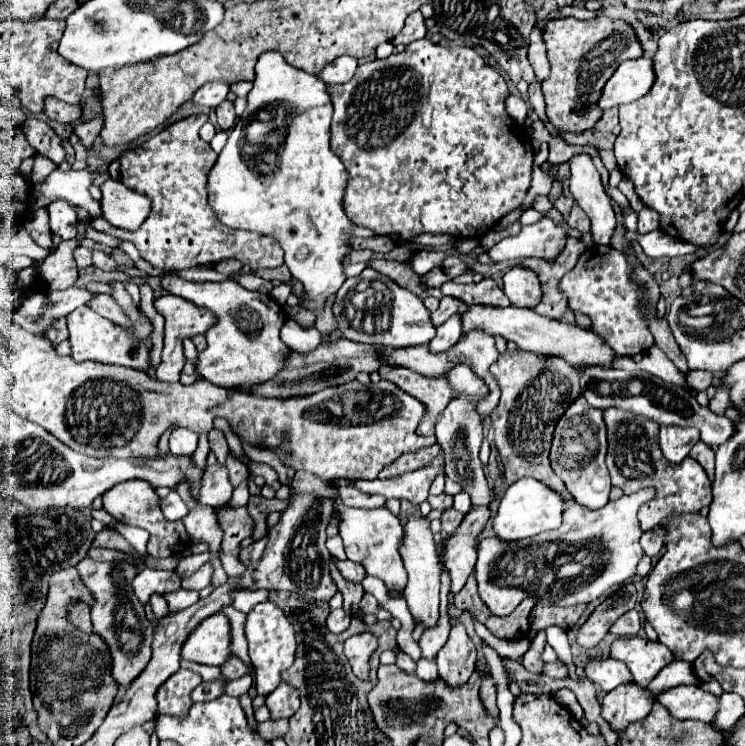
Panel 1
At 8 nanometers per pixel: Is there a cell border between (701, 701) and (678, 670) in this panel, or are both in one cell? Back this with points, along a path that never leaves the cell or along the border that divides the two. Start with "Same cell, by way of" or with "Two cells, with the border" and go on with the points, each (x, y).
Two cells, with the border (655, 700), (659, 695), (661, 695), (662, 692), (669, 691), (669, 689), (674, 689), (675, 687), (680, 687), (681, 685), (699, 686)

